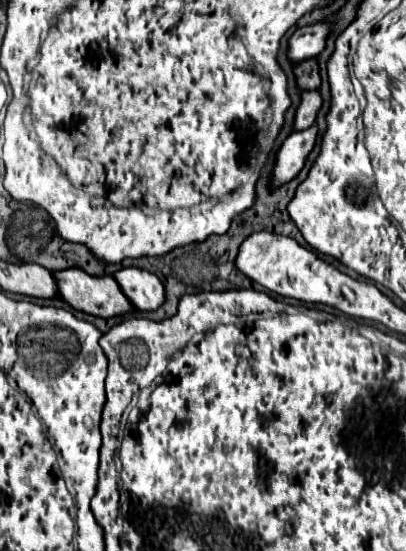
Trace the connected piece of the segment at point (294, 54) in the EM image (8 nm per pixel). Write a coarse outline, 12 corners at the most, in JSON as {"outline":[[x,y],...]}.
{"outline":[[330,26],[298,28],[288,42],[288,60],[298,64],[324,50]]}

